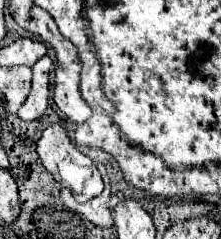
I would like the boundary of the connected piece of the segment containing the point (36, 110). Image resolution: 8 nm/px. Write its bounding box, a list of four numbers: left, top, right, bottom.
[17,55,53,121]

